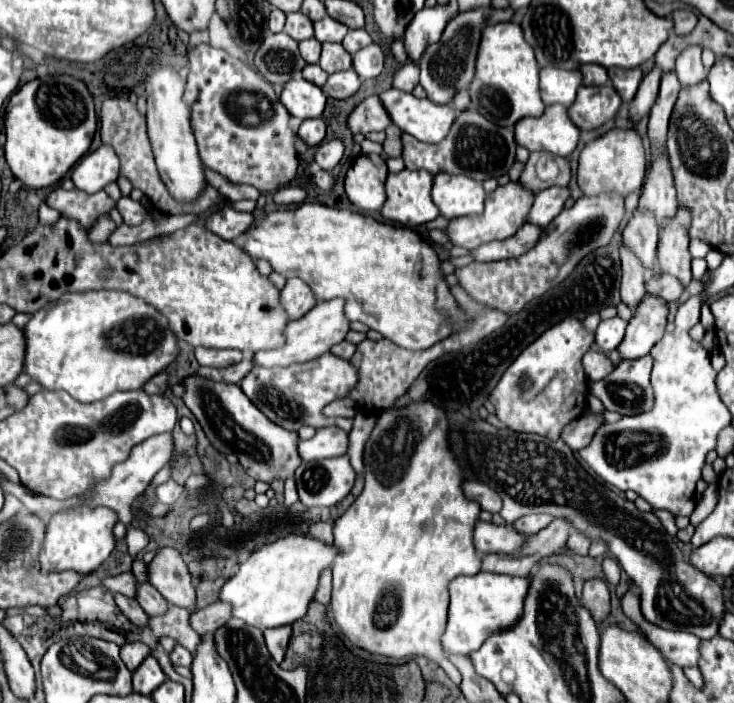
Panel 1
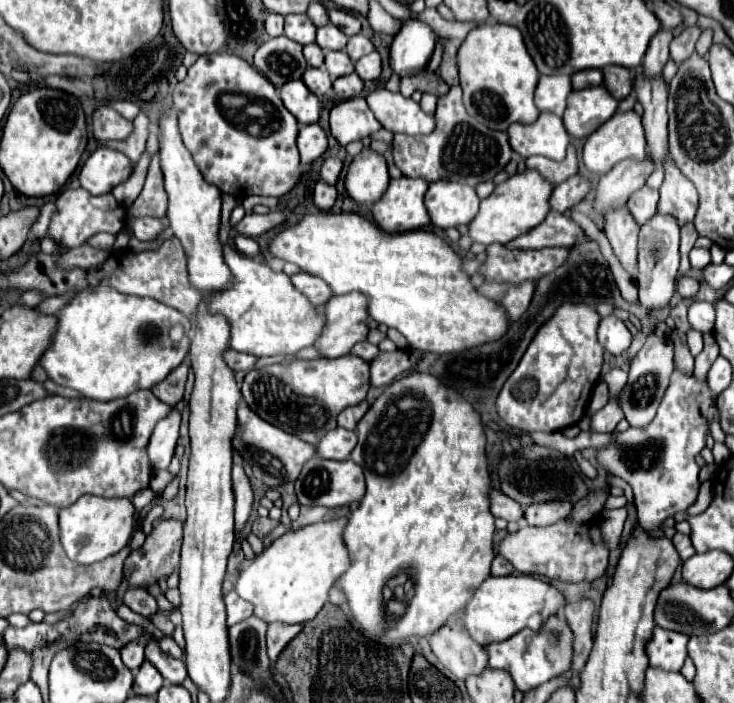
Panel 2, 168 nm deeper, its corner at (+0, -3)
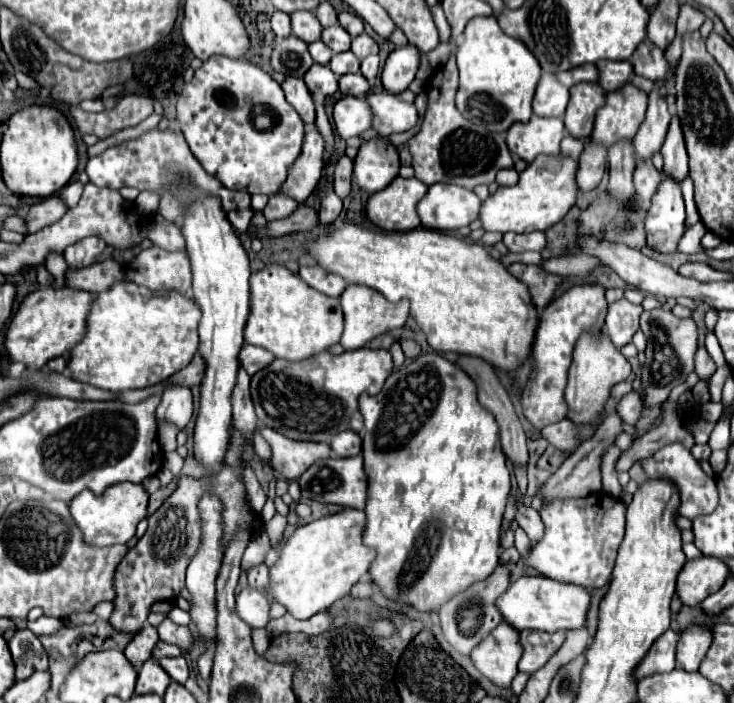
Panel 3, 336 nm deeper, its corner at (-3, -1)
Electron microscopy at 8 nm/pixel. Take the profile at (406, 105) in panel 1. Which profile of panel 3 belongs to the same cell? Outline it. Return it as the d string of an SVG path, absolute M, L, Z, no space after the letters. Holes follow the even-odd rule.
M389 91L369 93L365 99L375 113L373 129L377 129L379 135L383 135L383 137L387 137L391 133L409 131L419 123L419 113L417 113L415 105L401 101L397 95L389 93Z

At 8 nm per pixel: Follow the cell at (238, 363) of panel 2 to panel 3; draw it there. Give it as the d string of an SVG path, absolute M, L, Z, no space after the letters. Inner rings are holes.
M243 345L241 353L239 353L241 367L243 367L249 375L253 375L253 373L257 373L259 369L267 367L273 359L275 359L275 357L273 357L267 349L255 347L255 345Z

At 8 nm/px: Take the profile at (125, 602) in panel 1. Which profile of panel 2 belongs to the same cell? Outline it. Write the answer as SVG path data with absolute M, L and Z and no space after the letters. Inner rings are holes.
M150 639L148 647L146 647L146 659L162 673L164 679L168 679L174 685L182 685L182 681L188 677L184 661L176 661L174 657L164 655L164 651L160 651L156 639Z

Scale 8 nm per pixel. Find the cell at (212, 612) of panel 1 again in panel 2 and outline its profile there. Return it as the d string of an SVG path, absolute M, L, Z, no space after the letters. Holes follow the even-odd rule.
M230 591L226 595L226 611L228 611L228 625L236 625L248 617L254 615L252 603L244 601L242 597L236 595L236 591Z

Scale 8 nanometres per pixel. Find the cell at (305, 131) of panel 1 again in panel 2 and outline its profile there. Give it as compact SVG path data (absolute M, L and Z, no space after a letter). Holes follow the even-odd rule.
M318 123L314 125L302 125L298 133L298 149L300 149L300 161L302 165L310 165L314 159L318 159L328 147L326 133Z

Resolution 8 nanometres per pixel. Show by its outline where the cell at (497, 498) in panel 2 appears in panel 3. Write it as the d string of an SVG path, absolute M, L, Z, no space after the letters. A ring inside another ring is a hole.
M521 499L517 501L517 513L515 513L517 525L529 535L531 541L537 541L543 535L543 523L539 517L539 511L525 505Z

